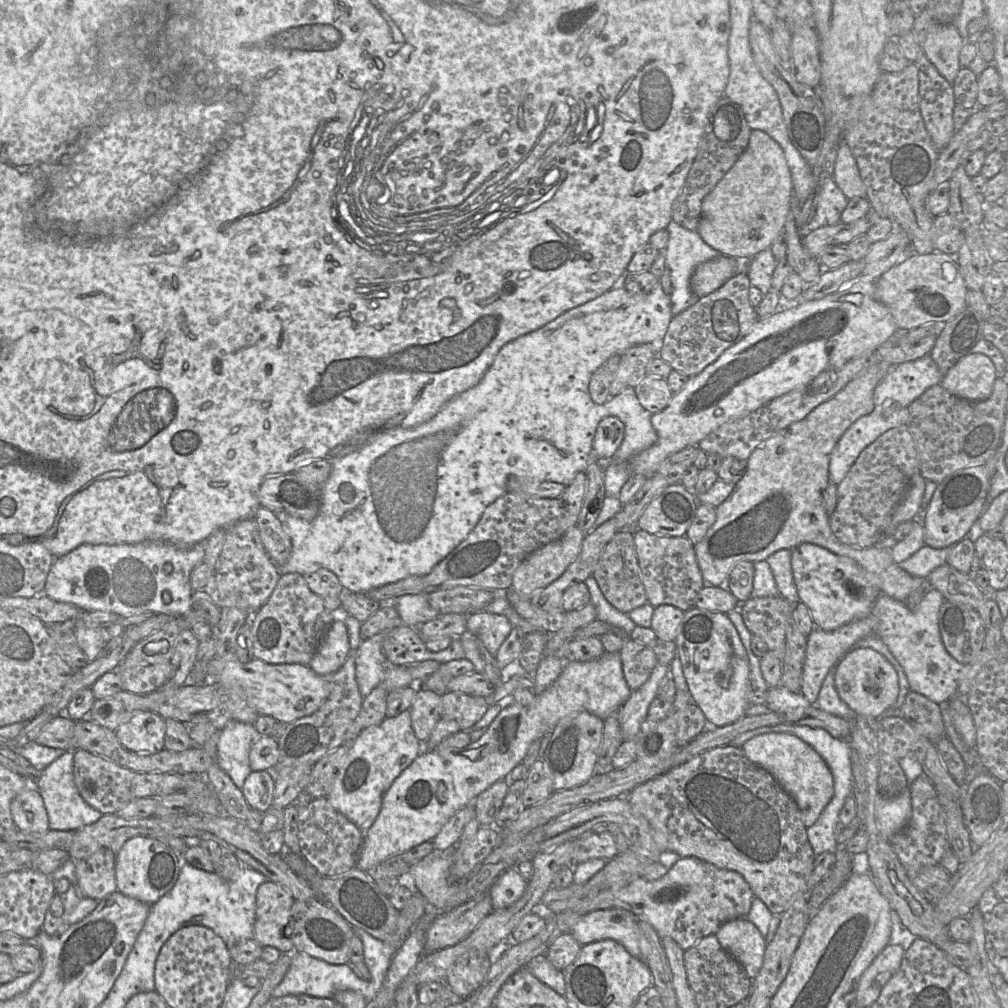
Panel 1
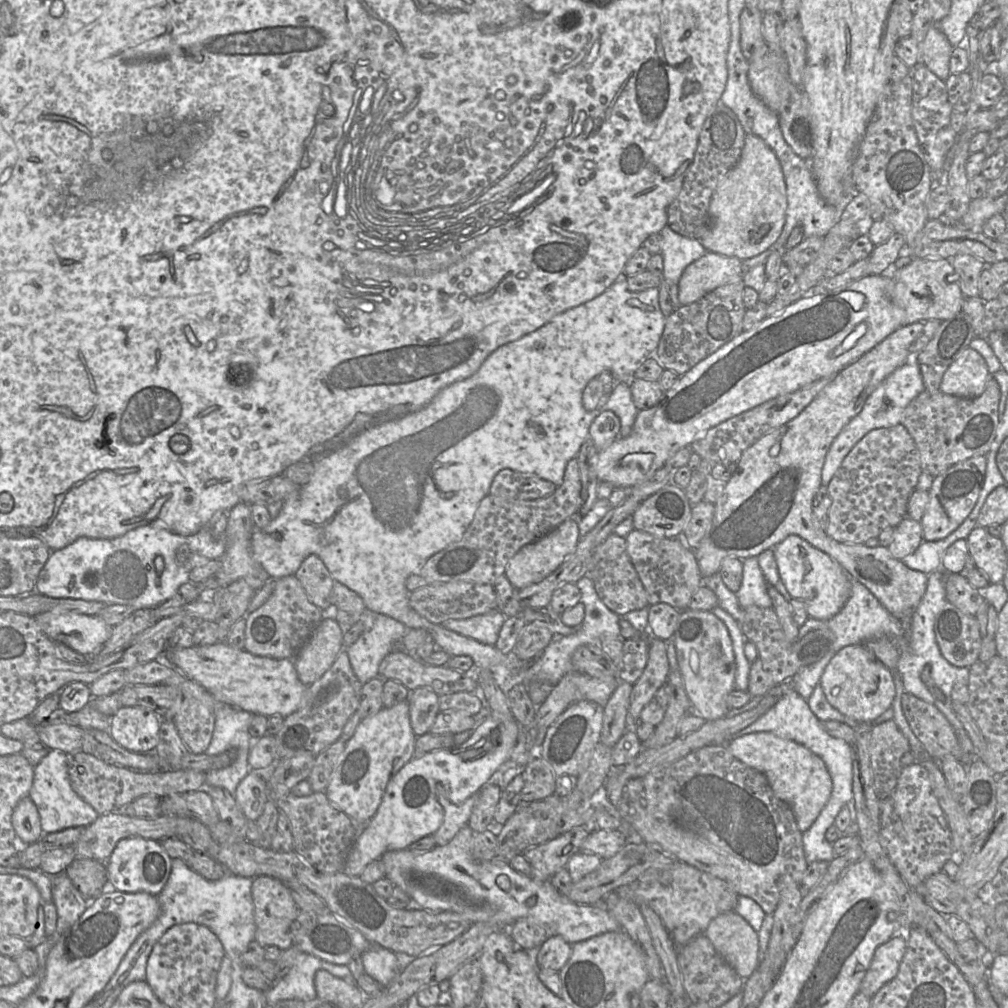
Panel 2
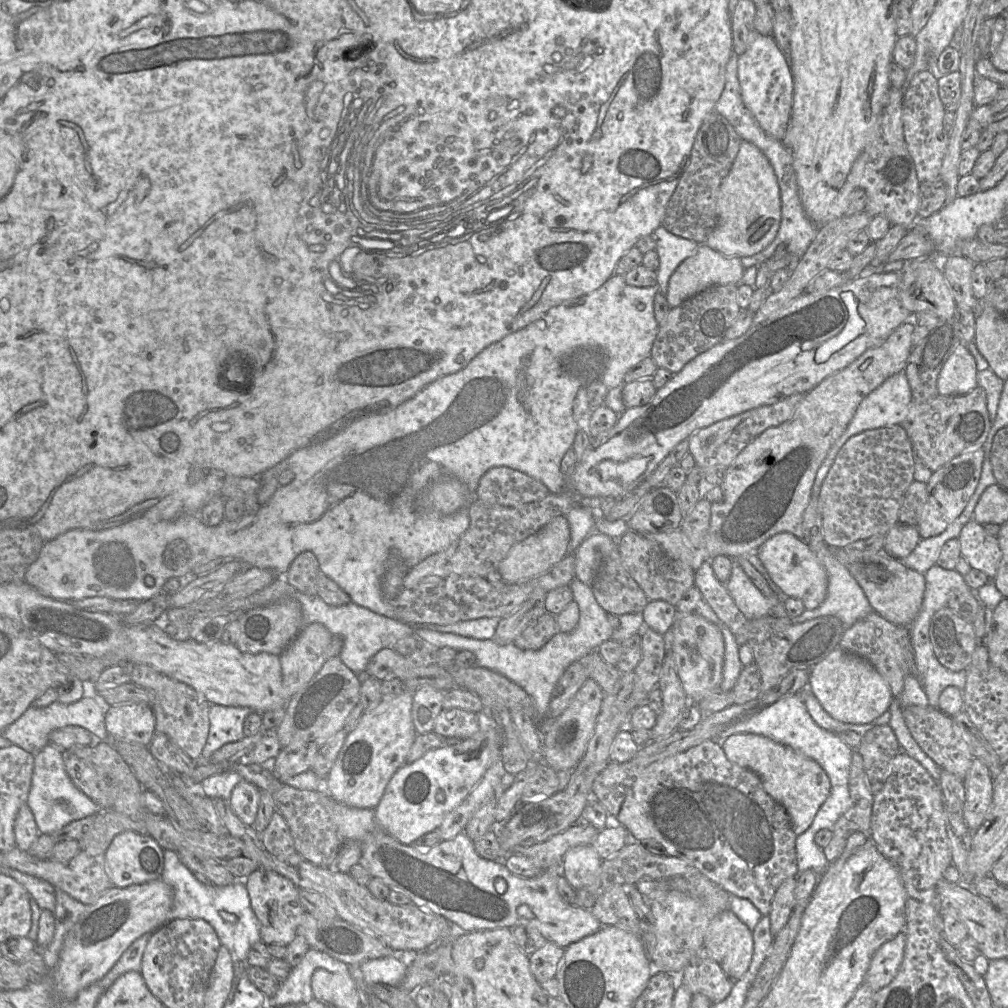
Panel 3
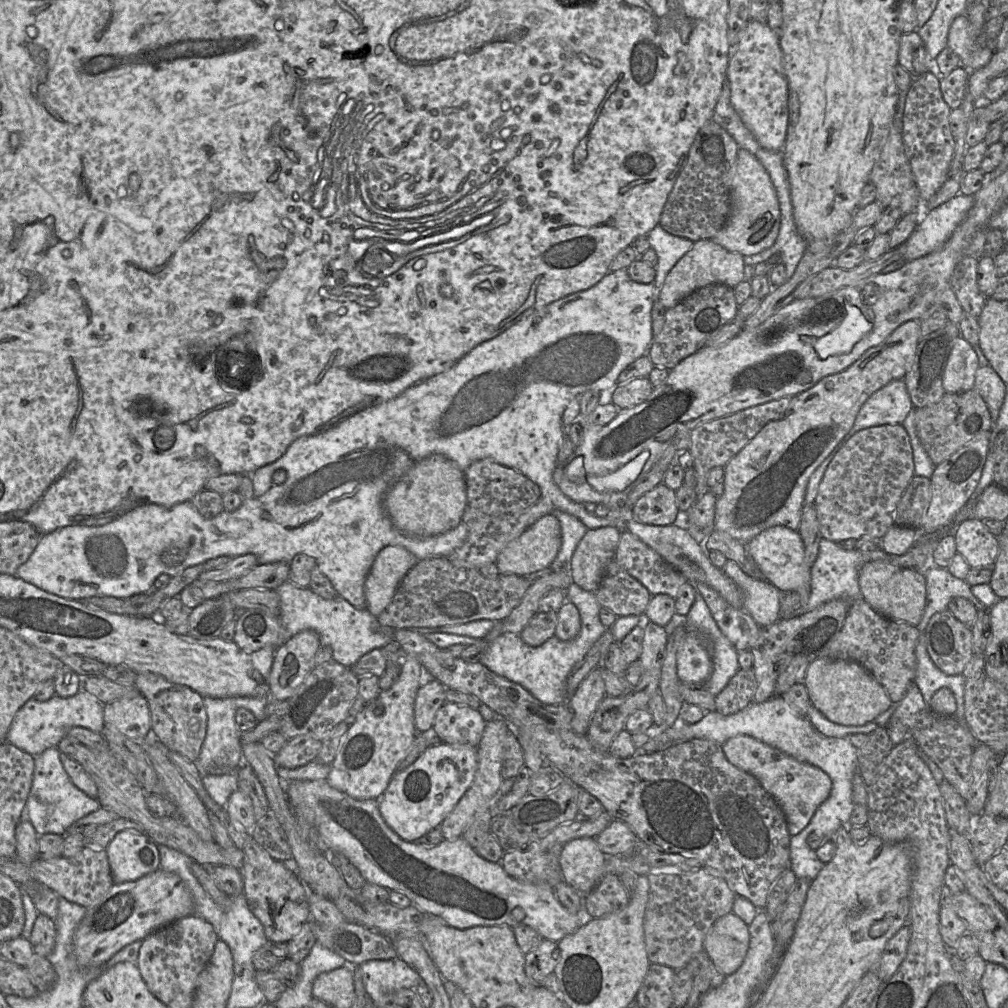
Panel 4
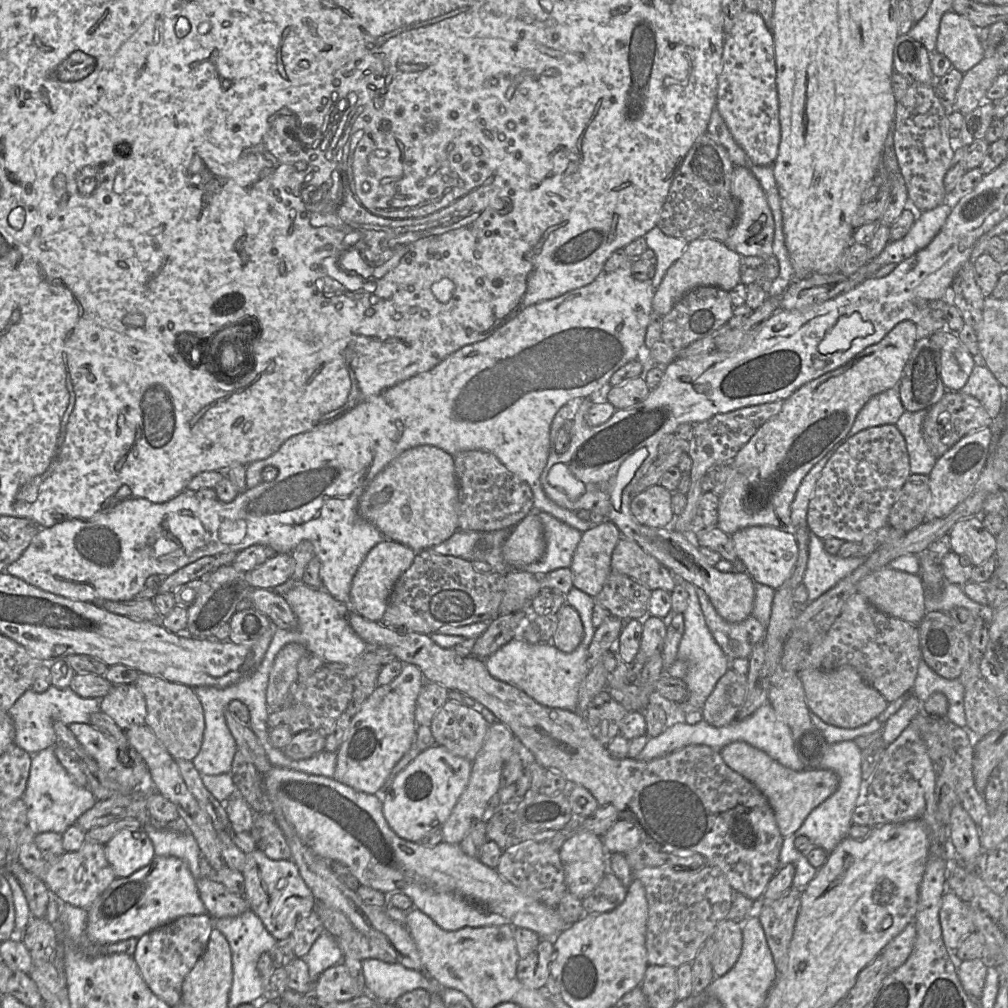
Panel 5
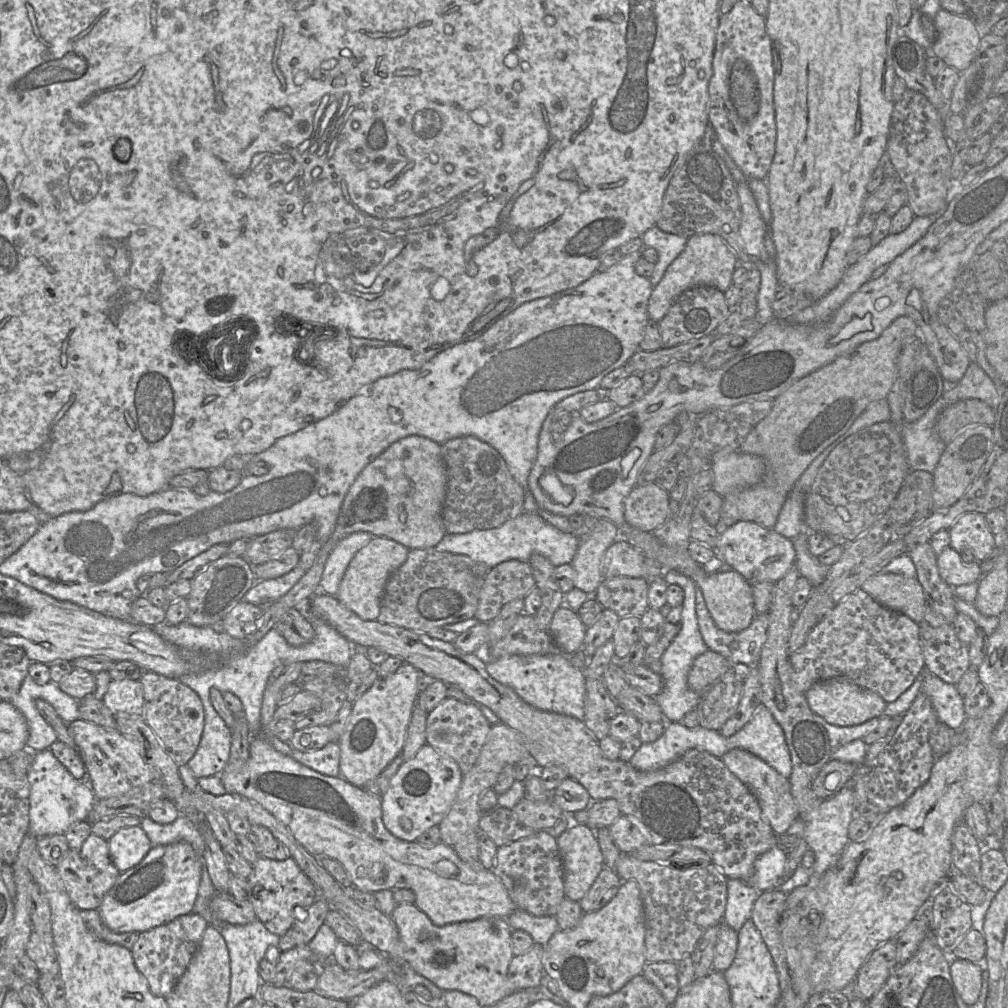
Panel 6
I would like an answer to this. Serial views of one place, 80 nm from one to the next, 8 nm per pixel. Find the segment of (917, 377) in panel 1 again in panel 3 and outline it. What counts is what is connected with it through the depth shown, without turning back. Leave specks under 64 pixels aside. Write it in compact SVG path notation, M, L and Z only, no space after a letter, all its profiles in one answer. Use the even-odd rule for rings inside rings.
M904 371L889 377L882 385L871 392L859 405L854 417L844 433L836 440L817 471L811 497L820 495L820 490L829 469L844 444L853 436L867 430L902 424L912 403L912 392Z

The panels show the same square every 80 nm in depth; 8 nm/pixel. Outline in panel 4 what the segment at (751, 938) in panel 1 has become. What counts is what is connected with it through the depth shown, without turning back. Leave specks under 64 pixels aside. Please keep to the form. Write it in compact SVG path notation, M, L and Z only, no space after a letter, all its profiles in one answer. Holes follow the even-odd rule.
M733 912L715 921L704 940L704 951L725 976L743 963L749 947L748 925Z

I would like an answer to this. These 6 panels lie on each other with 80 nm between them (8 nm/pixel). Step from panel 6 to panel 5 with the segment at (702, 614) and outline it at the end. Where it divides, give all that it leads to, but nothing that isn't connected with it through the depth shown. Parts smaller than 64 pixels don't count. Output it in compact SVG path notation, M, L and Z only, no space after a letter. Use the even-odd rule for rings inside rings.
M696 589L706 624L715 641L730 660L749 658L755 645L764 639L766 626L752 614L745 620L730 623L723 619L705 591Z

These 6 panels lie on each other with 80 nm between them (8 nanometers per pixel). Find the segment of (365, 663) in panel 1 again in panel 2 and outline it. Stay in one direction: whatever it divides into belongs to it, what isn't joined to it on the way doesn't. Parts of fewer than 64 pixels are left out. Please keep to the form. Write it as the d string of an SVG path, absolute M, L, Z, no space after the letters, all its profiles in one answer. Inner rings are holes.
M331 608L325 617L333 618L339 624L343 634L350 628L361 621L364 623L366 630L359 636L357 641L349 647L344 648L347 651L352 670L361 684L365 684L369 680L379 677L379 665L381 661L389 654L396 643L401 641L408 632L408 628L401 622L366 609L361 615L352 615L347 612Z

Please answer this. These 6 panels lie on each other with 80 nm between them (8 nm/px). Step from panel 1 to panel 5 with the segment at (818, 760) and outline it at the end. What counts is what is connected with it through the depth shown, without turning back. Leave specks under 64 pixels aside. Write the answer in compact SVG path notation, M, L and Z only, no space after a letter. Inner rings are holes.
M736 741L720 751L724 762L735 772L754 784L769 801L782 836L794 834L808 815L830 797L838 788L839 778L827 769L803 769L795 771L781 765L764 751L752 745Z

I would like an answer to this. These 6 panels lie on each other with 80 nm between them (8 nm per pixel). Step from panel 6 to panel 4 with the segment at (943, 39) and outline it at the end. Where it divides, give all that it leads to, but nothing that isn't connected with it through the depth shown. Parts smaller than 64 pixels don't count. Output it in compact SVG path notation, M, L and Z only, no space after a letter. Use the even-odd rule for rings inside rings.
M966 14L957 16L950 26L947 40L947 47L959 56L961 60L960 67L964 67L968 70L968 76L969 71L975 71L986 66L990 62L991 57L994 53L994 51L988 47L981 47L977 43L977 39L971 37L970 27L971 24Z

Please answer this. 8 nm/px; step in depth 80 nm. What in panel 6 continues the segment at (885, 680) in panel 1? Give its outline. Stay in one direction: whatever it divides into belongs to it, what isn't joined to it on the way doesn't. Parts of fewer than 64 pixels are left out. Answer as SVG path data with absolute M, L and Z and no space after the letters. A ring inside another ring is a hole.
M844 677L814 683L806 691L805 697L813 713L822 717L826 722L837 726L855 726L874 717L880 717L887 705L887 702L877 693L864 689Z

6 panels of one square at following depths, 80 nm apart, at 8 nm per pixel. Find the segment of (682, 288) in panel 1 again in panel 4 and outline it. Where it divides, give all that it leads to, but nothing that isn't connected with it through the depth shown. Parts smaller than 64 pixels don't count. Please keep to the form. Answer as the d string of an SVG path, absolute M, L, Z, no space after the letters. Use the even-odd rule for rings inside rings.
M659 224L648 233L648 238L651 248L655 250L658 256L653 283L657 290L661 290L670 270L691 250L694 242L666 232Z

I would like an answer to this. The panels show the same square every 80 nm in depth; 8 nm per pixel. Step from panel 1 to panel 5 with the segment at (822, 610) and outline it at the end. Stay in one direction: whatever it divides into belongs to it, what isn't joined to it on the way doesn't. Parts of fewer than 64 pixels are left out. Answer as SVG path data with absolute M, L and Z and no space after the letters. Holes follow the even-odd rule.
M750 526L731 535L737 556L755 583L778 589L792 574L798 559L798 543L790 529Z

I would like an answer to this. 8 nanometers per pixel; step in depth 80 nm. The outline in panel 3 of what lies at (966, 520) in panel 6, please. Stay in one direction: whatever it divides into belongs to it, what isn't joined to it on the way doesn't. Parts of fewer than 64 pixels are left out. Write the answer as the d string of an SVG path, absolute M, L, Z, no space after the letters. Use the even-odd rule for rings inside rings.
M971 520L963 526L957 539L961 555L971 568L982 571L992 580L1001 560L998 538L988 534L983 525Z

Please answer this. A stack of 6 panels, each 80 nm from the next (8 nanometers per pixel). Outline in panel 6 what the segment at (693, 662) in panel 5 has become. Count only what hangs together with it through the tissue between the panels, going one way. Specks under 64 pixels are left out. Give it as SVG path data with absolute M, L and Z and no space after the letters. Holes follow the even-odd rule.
M665 570L663 573L663 579L668 585L679 585L684 591L684 601L682 604L682 627L660 659L660 675L663 679L663 688L659 694L654 696L655 701L663 711L666 723L669 723L672 721L680 722L688 712L695 710L698 706L702 695L693 691L688 686L688 673L693 661L709 648L705 644L698 626L695 602L695 582L688 576L675 570Z

